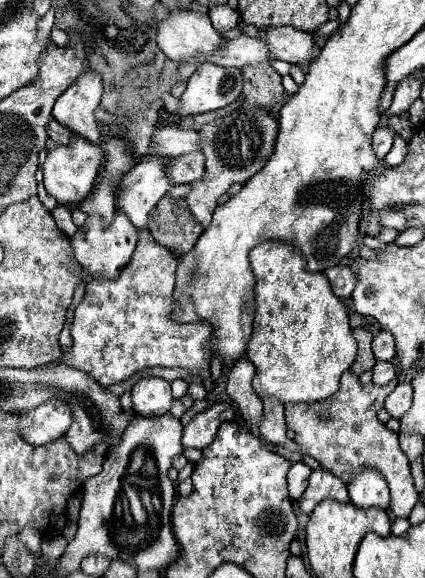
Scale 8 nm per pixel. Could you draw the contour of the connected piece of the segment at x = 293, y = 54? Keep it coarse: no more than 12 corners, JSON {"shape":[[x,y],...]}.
{"shape":[[292,27],[266,29],[272,59],[302,65],[316,55],[314,39]]}

